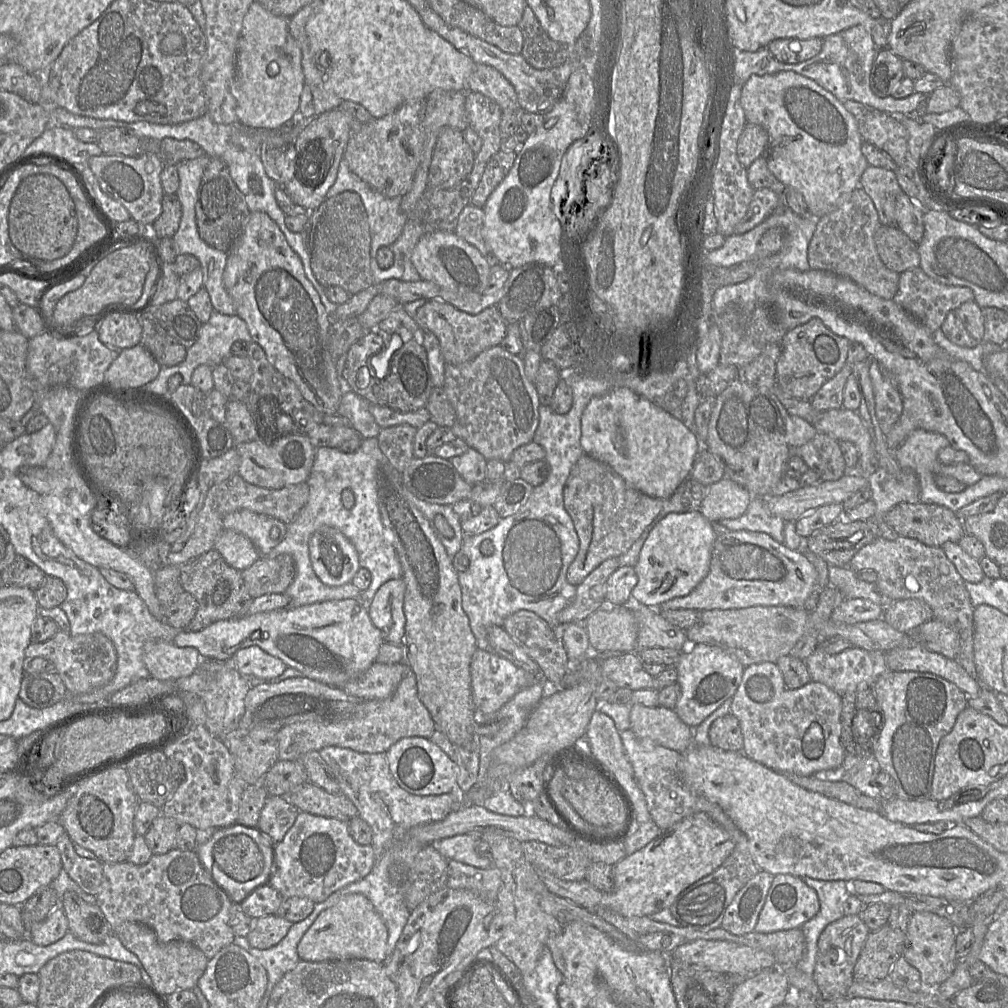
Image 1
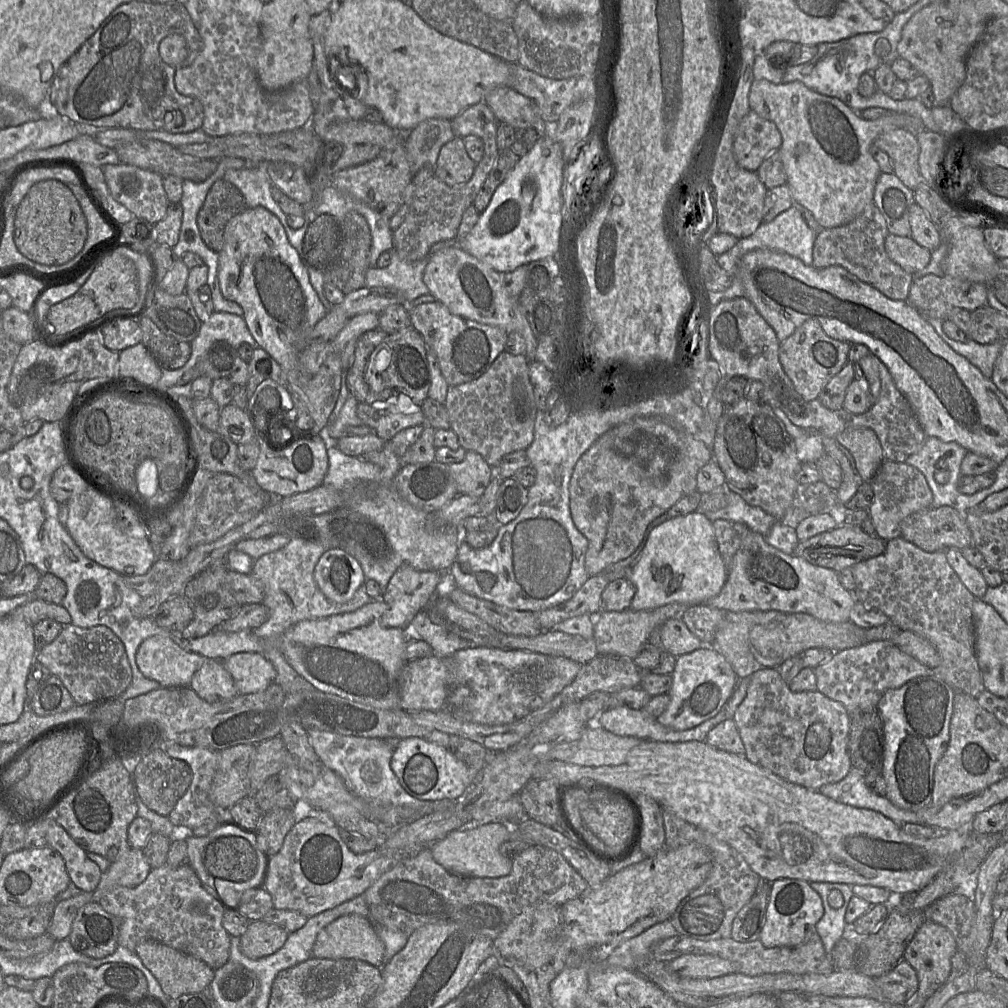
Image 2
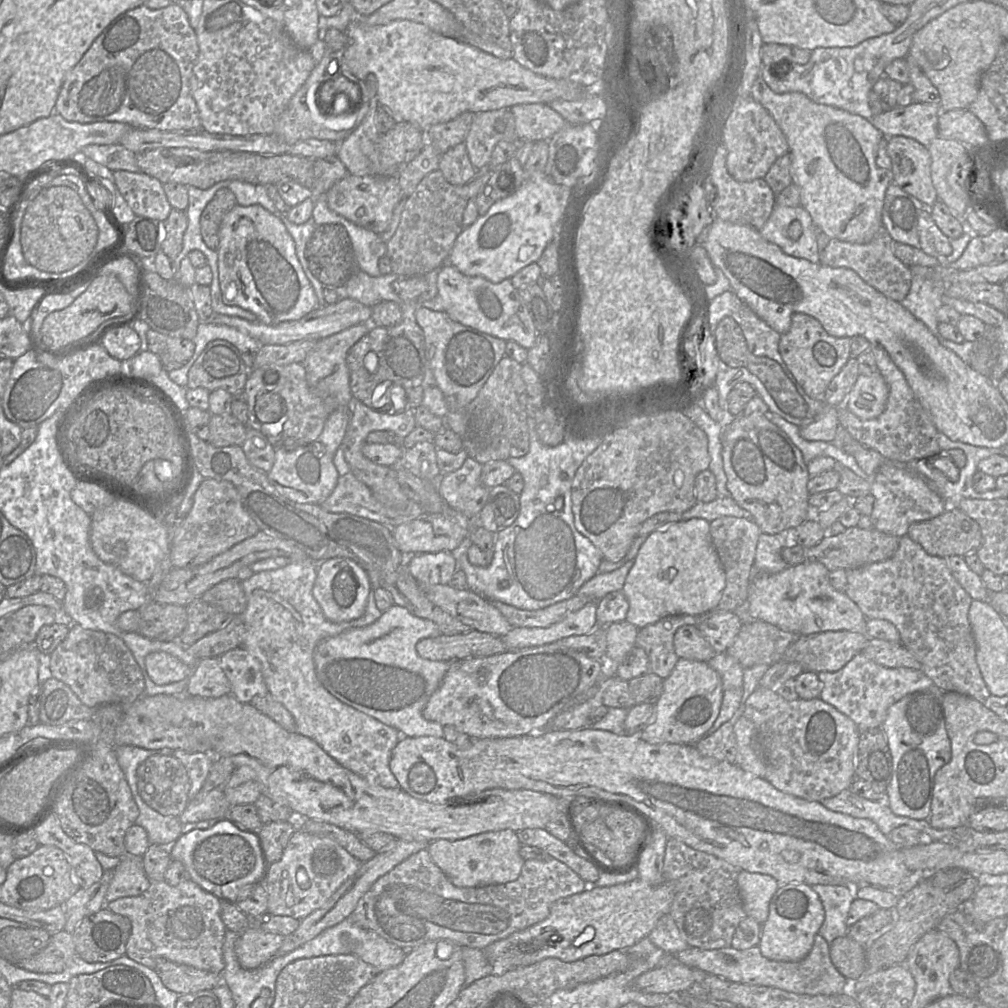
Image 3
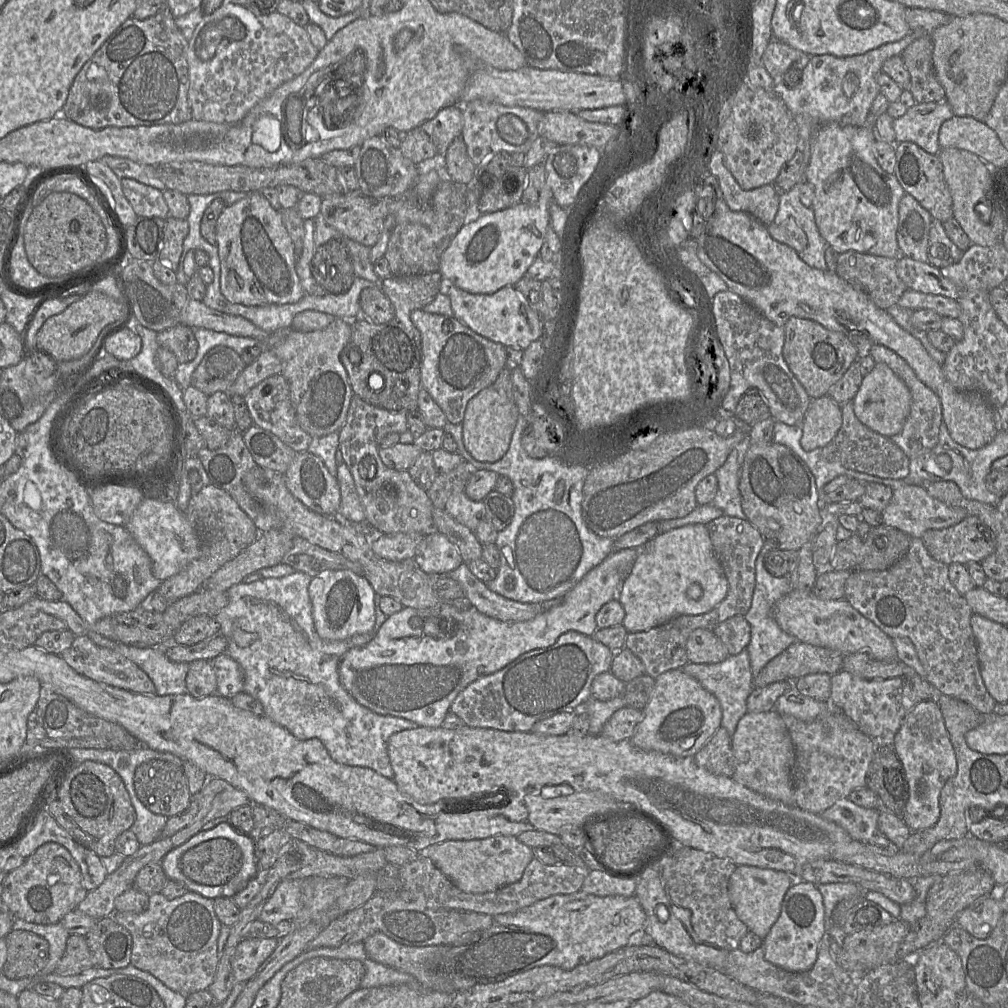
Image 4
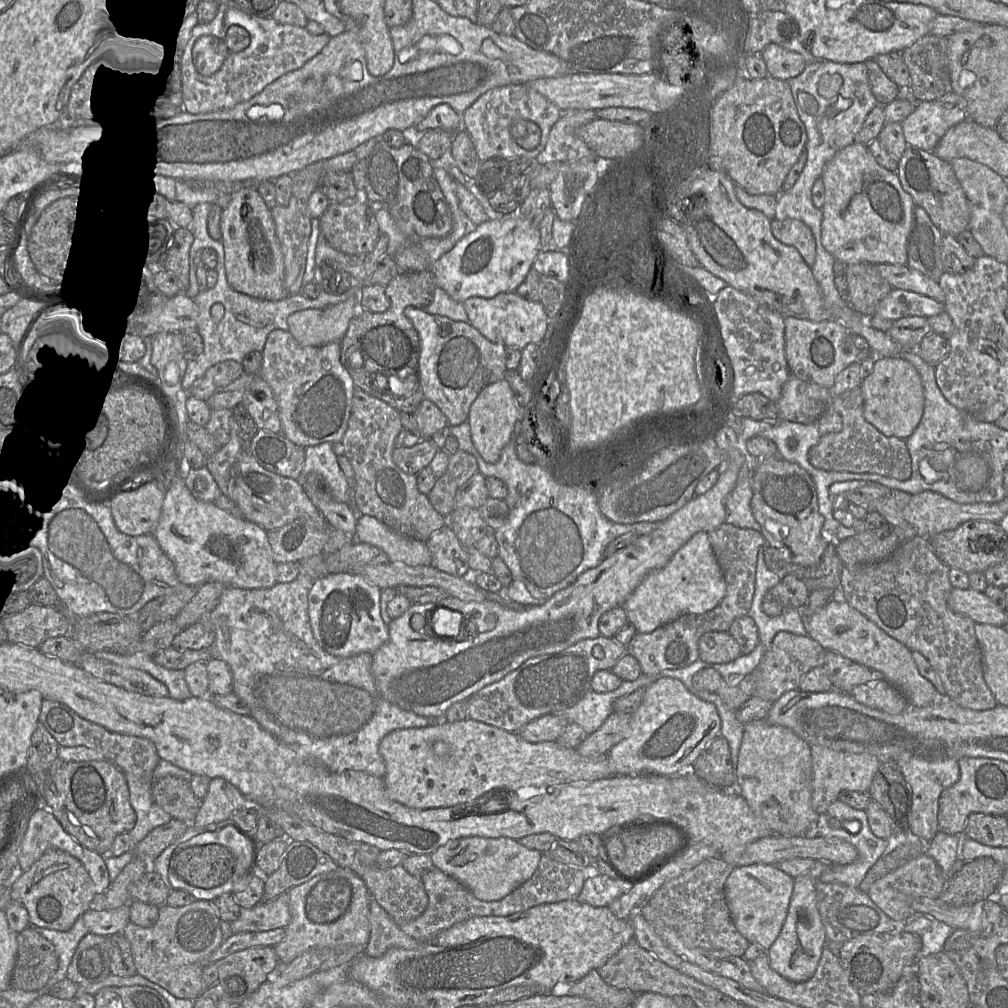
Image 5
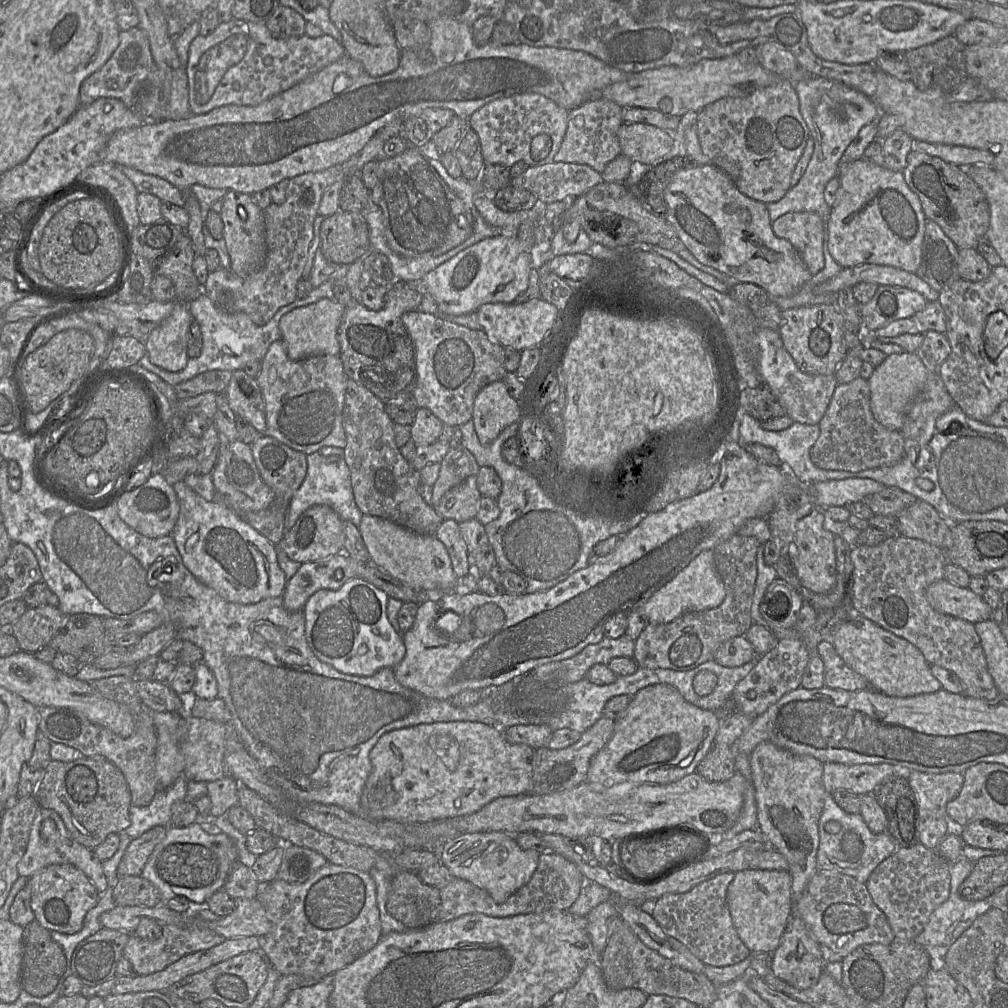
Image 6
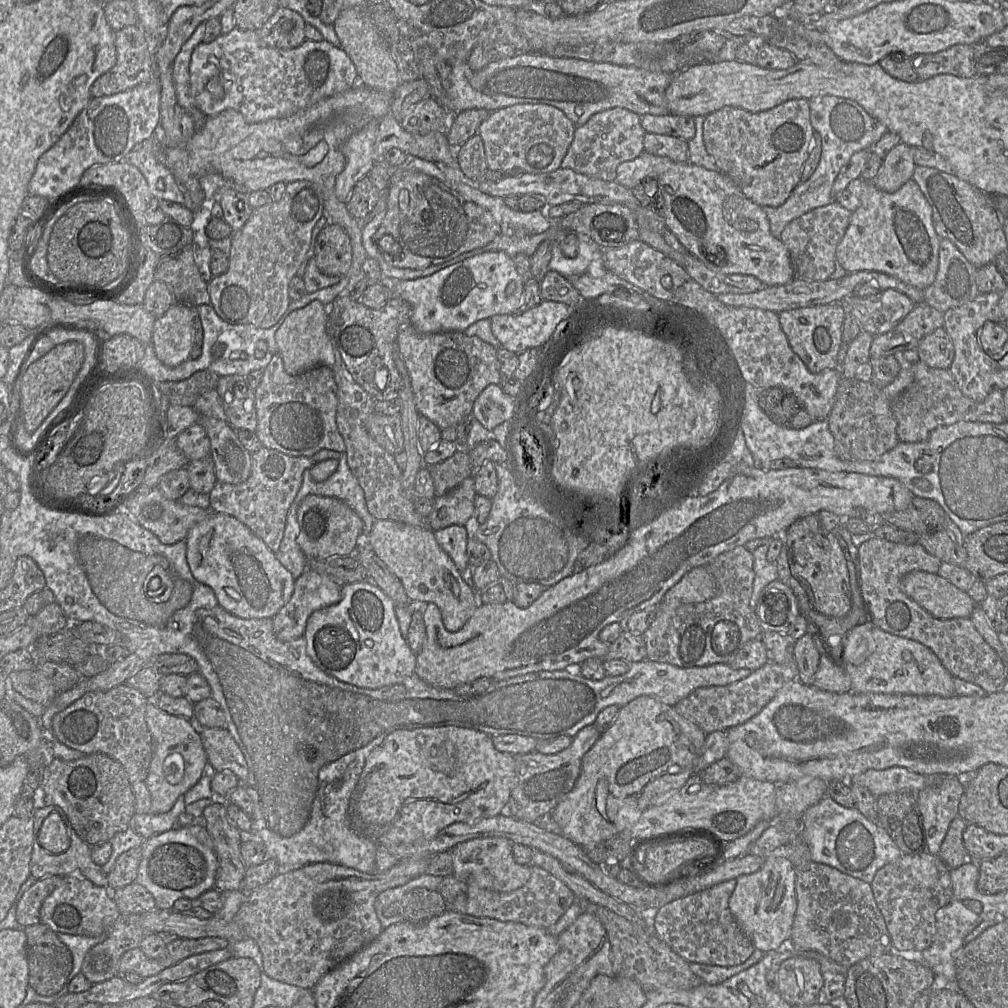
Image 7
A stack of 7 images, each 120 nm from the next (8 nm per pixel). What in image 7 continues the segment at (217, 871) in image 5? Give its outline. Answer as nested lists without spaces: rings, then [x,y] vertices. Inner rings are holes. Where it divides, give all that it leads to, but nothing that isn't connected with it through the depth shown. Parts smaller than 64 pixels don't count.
[[[178,827],[145,839],[142,857],[138,867],[138,884],[144,886],[159,902],[163,902],[160,887],[177,890],[188,899],[198,900],[200,896],[215,888],[218,859],[215,851],[198,841],[189,827]]]

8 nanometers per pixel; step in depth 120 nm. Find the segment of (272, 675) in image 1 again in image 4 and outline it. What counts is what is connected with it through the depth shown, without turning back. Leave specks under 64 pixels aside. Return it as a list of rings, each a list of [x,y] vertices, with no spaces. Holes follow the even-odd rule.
[[[222,653],[211,660],[217,678],[216,694],[231,699],[243,692],[244,672],[238,662],[227,653]]]

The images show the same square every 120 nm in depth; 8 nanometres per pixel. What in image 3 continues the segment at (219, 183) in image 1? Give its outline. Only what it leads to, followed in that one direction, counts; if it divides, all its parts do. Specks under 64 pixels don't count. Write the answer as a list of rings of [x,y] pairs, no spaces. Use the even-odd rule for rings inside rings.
[[[228,188],[219,189],[200,217],[201,235],[212,250],[219,246],[218,230],[224,216],[237,205],[235,194]]]

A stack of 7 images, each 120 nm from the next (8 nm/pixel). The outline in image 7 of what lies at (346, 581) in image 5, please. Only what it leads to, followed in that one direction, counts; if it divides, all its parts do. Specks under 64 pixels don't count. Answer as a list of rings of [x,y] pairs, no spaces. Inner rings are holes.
[[[360,581],[345,584],[342,587],[341,599],[331,606],[314,611],[307,620],[304,637],[306,639],[306,650],[309,657],[326,674],[338,679],[341,682],[354,686],[377,689],[398,683],[415,674],[416,654],[410,648],[407,640],[401,635],[399,623],[395,613],[395,603],[372,581]]]

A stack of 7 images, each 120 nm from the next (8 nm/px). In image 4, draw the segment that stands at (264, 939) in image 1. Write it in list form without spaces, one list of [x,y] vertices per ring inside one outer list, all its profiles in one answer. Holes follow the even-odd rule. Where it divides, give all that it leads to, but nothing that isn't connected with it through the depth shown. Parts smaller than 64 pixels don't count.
[[[245,938],[236,947],[232,972],[236,982],[246,983],[255,976],[279,944],[276,938]]]

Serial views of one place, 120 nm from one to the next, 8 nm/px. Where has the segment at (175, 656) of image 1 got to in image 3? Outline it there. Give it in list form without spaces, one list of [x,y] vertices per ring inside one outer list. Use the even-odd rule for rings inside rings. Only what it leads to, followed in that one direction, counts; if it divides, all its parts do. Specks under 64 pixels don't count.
[[[152,652],[145,658],[147,674],[156,685],[168,685],[190,678],[193,668],[166,652]]]

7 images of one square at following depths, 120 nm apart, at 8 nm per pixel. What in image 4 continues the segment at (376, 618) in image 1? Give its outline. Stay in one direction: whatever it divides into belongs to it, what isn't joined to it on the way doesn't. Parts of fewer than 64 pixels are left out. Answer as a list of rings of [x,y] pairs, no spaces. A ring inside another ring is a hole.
[[[431,531],[422,540],[415,563],[427,574],[447,574],[463,563],[457,547],[443,534]]]

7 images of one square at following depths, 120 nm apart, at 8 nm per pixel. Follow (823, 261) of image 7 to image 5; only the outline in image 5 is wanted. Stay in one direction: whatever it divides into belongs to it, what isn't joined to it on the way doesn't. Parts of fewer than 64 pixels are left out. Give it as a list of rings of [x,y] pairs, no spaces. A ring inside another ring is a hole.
[[[792,218],[782,221],[772,219],[771,230],[778,241],[794,246],[811,268],[816,259],[816,241],[812,230],[804,222]]]

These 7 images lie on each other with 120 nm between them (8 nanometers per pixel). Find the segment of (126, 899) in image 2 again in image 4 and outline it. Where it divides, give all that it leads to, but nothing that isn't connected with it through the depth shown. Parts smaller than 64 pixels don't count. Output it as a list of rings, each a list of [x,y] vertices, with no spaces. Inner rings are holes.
[[[187,891],[174,899],[167,899],[162,892],[155,893],[149,896],[149,907],[146,911],[142,913],[115,911],[113,918],[131,934],[130,964],[134,967],[152,974],[169,989],[183,996],[207,990],[212,984],[219,963],[218,937],[222,926],[215,914],[213,899],[193,891]]]

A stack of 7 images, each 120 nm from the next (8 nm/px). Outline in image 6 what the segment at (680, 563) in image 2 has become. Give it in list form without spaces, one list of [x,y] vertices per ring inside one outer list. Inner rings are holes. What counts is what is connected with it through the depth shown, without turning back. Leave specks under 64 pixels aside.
[[[702,551],[671,581],[641,607],[649,623],[669,623],[687,612],[705,611],[719,606],[726,595],[725,586],[714,560],[714,551]]]

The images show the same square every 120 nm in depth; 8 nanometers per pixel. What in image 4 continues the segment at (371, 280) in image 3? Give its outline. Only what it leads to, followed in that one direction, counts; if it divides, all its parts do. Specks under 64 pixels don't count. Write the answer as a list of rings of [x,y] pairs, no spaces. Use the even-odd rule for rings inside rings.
[[[355,276],[350,289],[344,294],[328,293],[323,297],[304,295],[304,302],[312,302],[312,305],[307,305],[304,308],[332,315],[335,319],[356,320],[362,317],[360,293],[366,288],[375,286],[380,286],[380,282],[373,283]]]

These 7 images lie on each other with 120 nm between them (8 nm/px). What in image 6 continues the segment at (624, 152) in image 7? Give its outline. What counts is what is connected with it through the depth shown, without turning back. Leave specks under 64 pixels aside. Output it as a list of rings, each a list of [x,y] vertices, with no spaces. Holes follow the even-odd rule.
[[[597,99],[585,102],[584,104],[569,110],[568,125],[561,147],[554,156],[554,162],[585,164],[602,173],[606,165],[621,154],[621,147],[617,132],[624,123],[622,119],[623,108],[613,101]]]

